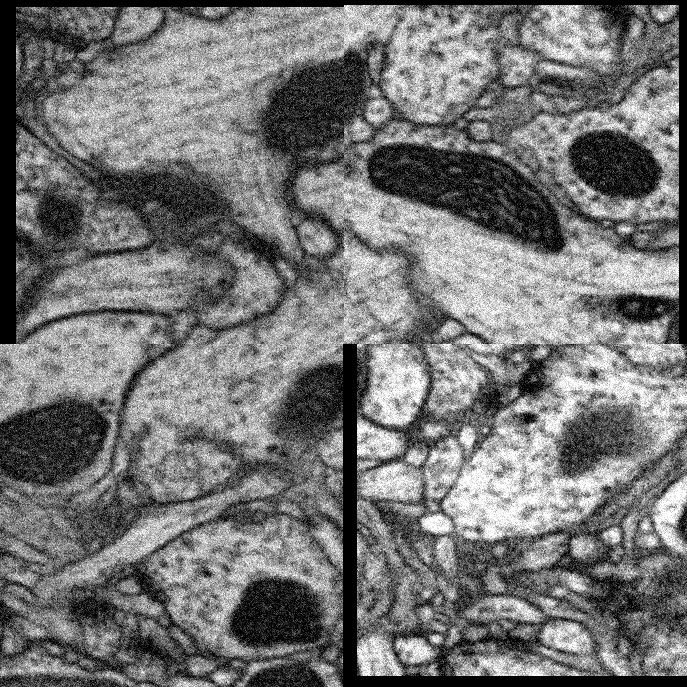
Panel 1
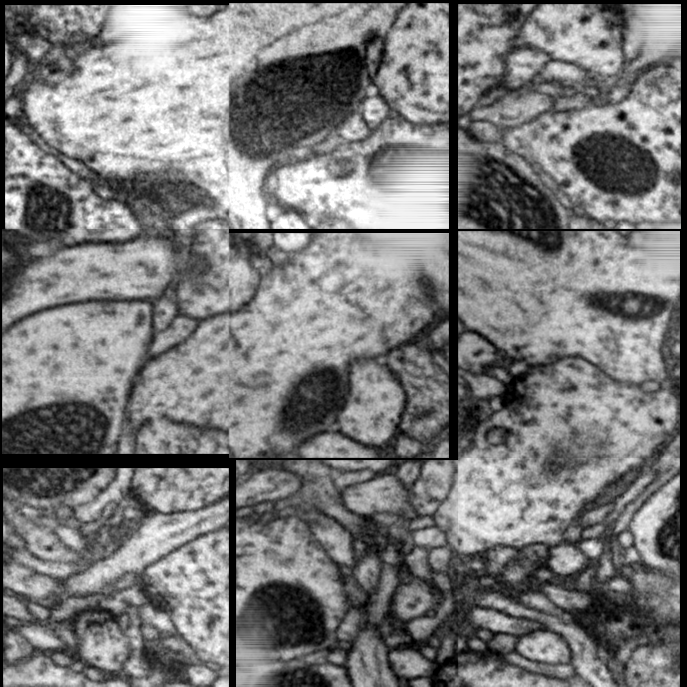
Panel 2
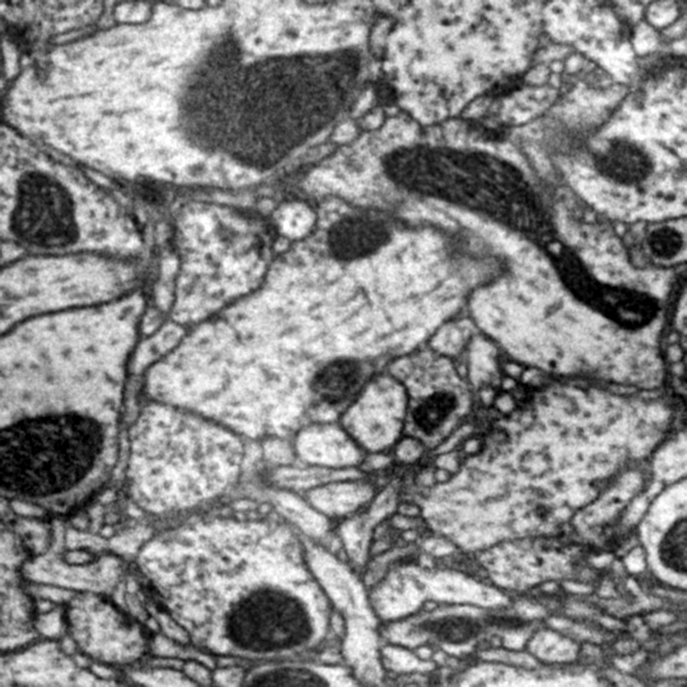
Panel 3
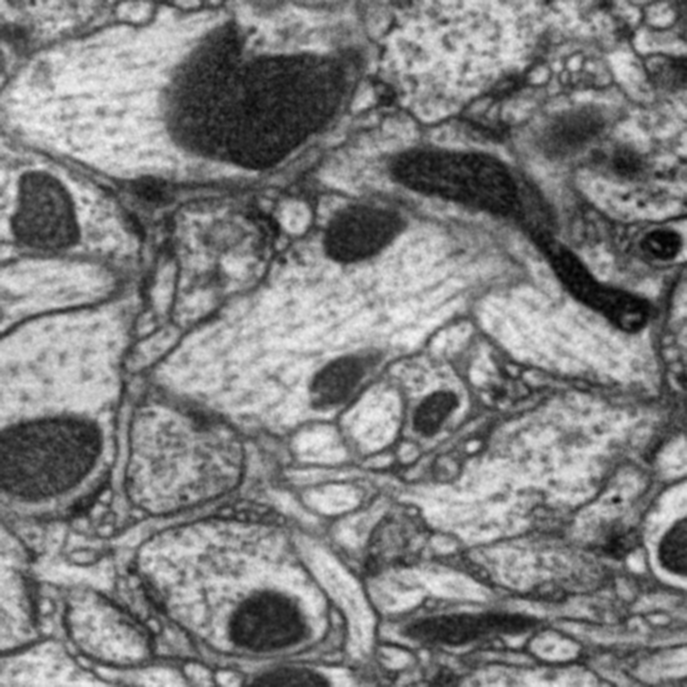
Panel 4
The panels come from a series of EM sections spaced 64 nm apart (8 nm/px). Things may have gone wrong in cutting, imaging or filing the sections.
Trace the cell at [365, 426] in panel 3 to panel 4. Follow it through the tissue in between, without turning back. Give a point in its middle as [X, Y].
[372, 423]

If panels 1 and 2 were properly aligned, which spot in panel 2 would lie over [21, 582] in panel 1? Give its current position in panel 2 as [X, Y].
[25, 592]

